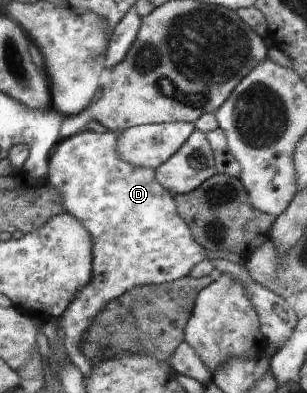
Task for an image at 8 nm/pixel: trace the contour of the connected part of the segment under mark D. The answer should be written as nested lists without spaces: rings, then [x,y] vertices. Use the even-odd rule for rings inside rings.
[[[84,131],[59,140],[51,151],[47,164],[46,179],[56,191],[60,191],[62,207],[64,207],[63,213],[76,217],[92,237],[92,279],[82,291],[78,291],[74,301],[66,307],[60,317],[64,348],[83,377],[88,377],[92,373],[93,365],[82,353],[82,337],[90,329],[92,319],[100,313],[100,309],[108,301],[124,295],[126,291],[138,285],[157,286],[189,276],[194,265],[208,259],[228,259],[232,263],[244,264],[240,255],[236,255],[232,251],[206,251],[202,245],[196,243],[188,225],[177,214],[175,197],[156,181],[155,170],[134,167],[118,155],[116,141],[118,141],[120,133],[122,131],[106,133]]]

